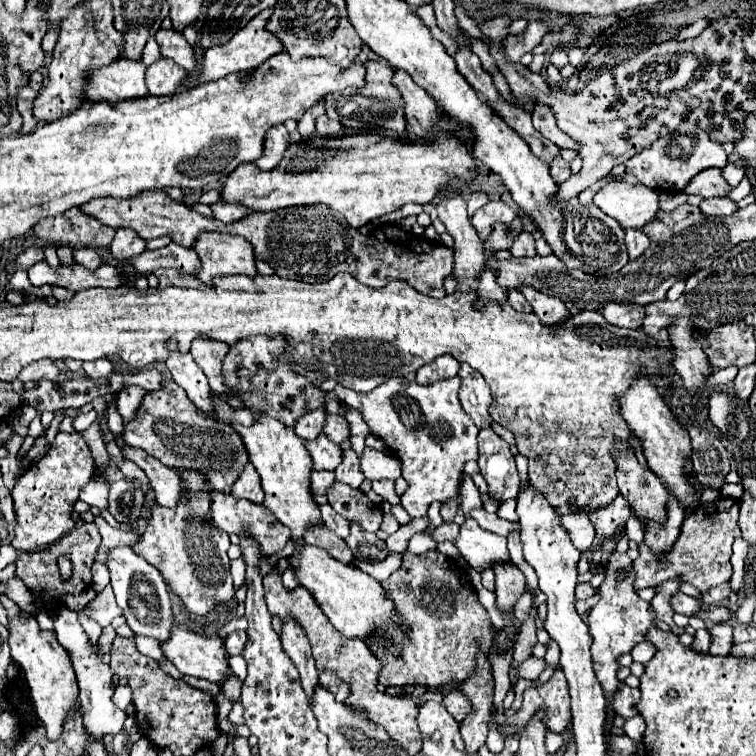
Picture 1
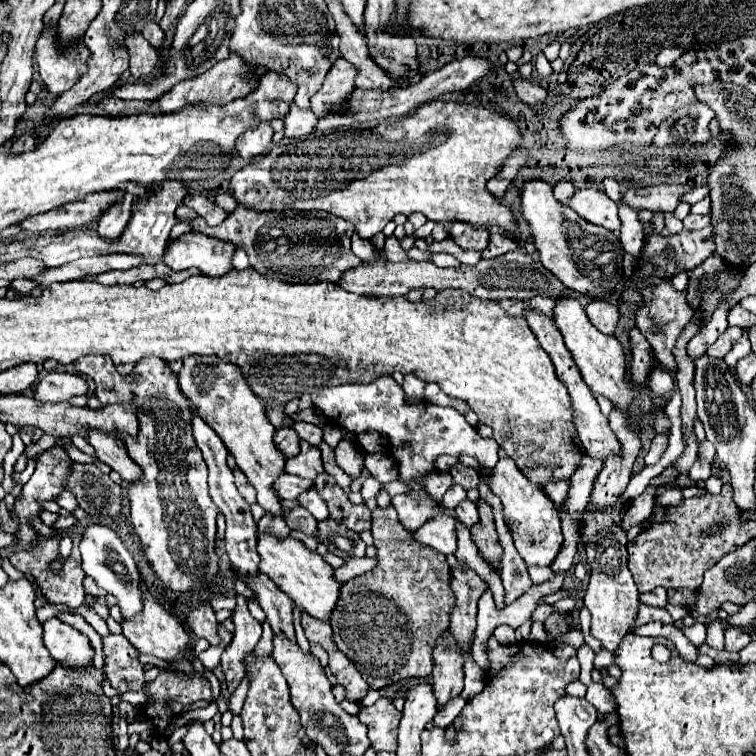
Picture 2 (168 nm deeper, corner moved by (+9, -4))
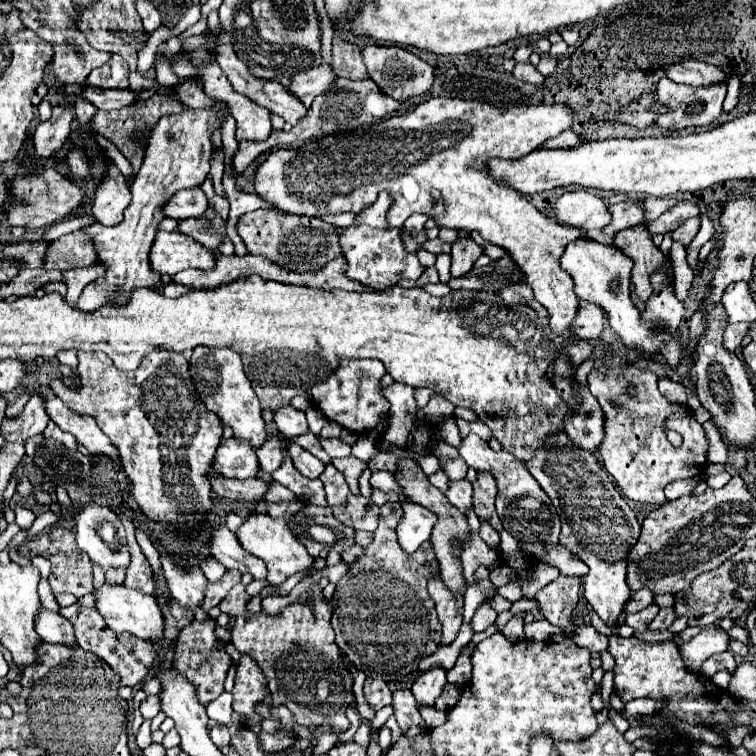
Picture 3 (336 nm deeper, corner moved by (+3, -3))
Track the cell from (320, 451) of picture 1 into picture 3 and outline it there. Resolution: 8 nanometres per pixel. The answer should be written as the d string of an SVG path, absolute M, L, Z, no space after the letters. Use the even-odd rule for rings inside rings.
M289 444L289 456L295 468L307 478L319 478L319 474L325 470L325 464L319 458L315 458L311 452L301 448L299 444Z

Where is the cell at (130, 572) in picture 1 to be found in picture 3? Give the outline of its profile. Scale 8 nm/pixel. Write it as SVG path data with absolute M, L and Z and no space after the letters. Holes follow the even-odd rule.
M89 504L75 516L75 532L77 532L77 546L89 556L89 560L107 572L109 568L129 568L131 566L131 554L125 538L123 524L115 512L111 512L107 506Z

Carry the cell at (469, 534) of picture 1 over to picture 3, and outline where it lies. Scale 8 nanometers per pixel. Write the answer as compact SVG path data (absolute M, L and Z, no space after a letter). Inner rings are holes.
M401 502L401 504L403 504L403 520L399 522L397 528L399 544L405 552L415 552L419 544L429 540L437 516L431 510L413 502Z

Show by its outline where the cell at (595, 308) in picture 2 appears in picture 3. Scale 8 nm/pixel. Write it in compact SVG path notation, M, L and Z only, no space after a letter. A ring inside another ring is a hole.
M579 302L579 314L575 318L575 336L583 340L599 340L605 330L605 312L597 304Z

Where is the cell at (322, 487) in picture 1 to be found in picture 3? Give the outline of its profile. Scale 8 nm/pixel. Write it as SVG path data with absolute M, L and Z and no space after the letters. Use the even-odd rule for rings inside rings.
M211 474L211 486L213 494L219 494L231 502L247 502L255 504L265 498L265 494L271 488L271 482L255 478L255 480L227 480L227 478L217 478Z

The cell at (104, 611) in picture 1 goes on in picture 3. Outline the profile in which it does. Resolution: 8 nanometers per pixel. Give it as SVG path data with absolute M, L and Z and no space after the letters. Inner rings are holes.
M115 506L113 510L119 516L126 532L127 543L131 554L131 566L127 569L124 585L128 588L144 591L146 594L154 594L154 580L152 568L145 555L142 553L135 537L135 528L131 520L125 516L120 508Z

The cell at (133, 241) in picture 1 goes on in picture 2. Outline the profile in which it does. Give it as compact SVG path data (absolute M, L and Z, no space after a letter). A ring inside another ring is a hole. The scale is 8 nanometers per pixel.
M125 193L125 197L121 201L117 201L117 205L113 205L111 209L105 209L105 213L101 213L99 217L99 235L115 239L117 235L121 235L121 231L127 227L129 219L131 219L131 207L133 207L133 195Z

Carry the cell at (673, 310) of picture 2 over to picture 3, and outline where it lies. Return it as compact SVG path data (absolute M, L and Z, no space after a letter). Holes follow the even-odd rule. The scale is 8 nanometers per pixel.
M639 224L635 228L627 228L617 232L613 242L625 256L633 260L631 270L631 282L635 286L637 298L645 304L653 296L651 276L657 272L663 272L667 276L665 284L669 288L675 288L675 276L673 276L673 264L665 254L653 244L651 234Z

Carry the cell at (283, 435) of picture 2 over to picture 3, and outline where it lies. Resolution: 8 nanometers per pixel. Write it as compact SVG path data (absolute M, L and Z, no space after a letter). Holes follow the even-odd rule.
M275 434L271 436L263 448L257 452L259 458L259 466L265 472L275 472L281 464L283 464L283 450L287 450L287 446L283 444L283 436Z

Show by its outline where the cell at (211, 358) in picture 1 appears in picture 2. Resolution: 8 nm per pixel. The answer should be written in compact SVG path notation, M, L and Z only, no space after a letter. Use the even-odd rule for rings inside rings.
M213 355L185 357L183 369L179 371L179 387L187 395L187 399L191 399L193 405L197 405L197 413L201 413L201 419L207 425L211 425L211 429L221 437L221 441L225 441L227 451L237 461L237 467L257 489L257 503L273 515L283 515L285 511L281 509L279 497L275 495L271 485L283 473L285 457L273 443L275 427L265 417L263 403L257 401L255 393L245 383L237 365L221 361Z

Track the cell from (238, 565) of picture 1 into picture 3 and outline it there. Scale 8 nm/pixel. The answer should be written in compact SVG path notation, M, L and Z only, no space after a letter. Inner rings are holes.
M241 654L237 664L235 688L233 688L233 710L249 718L249 728L259 734L261 718L255 714L255 704L263 702L267 696L267 682L259 664L249 656Z

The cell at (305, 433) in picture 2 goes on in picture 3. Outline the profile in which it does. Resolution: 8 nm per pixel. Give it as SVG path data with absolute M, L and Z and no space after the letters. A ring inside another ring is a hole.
M293 406L279 408L279 410L273 412L273 416L275 416L275 422L277 422L279 432L285 438L295 438L295 436L301 436L301 434L307 434L309 432L309 424L307 424L305 412L295 410Z

